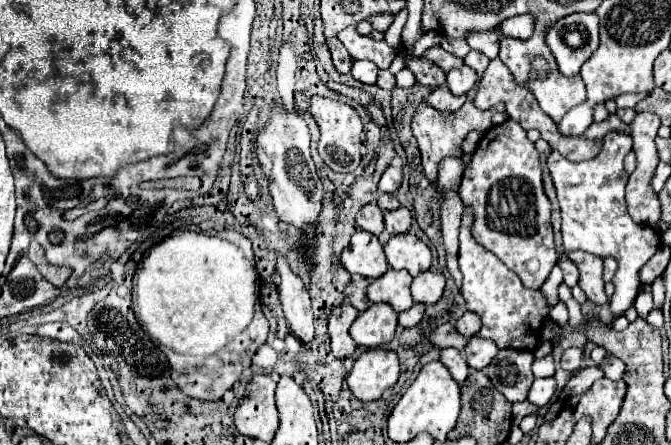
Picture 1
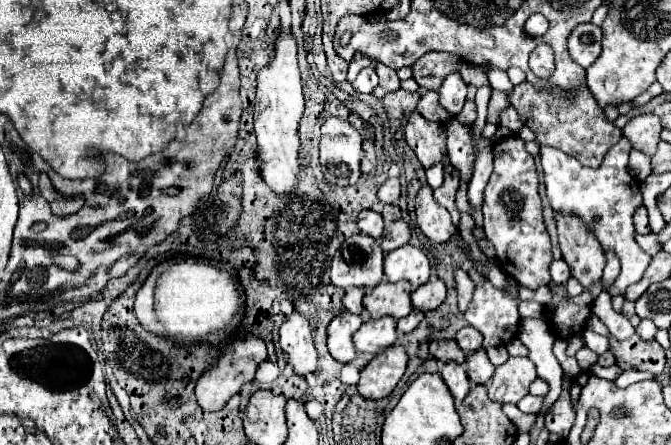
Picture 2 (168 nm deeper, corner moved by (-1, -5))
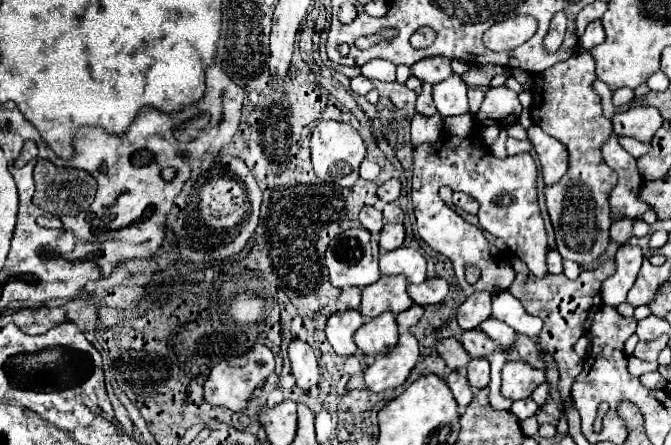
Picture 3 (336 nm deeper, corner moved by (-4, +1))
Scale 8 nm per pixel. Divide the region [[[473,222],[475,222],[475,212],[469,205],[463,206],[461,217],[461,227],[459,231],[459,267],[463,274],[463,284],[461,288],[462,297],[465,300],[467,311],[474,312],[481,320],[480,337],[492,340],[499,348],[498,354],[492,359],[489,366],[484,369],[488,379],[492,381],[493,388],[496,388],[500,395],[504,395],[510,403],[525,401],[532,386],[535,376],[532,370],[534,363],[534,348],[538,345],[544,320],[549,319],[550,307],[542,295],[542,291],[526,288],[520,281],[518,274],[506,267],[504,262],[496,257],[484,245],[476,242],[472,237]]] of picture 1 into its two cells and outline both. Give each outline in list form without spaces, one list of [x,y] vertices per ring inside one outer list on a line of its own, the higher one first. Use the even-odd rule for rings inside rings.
[[[463,206],[459,231],[459,267],[463,274],[461,288],[467,311],[474,312],[481,320],[480,337],[492,340],[499,349],[520,349],[534,352],[538,345],[544,320],[549,319],[550,307],[542,291],[526,288],[518,274],[506,267],[484,245],[472,237],[475,212]]]
[[[499,349],[484,373],[492,381],[493,388],[510,403],[525,401],[535,379],[534,360],[530,350]]]

